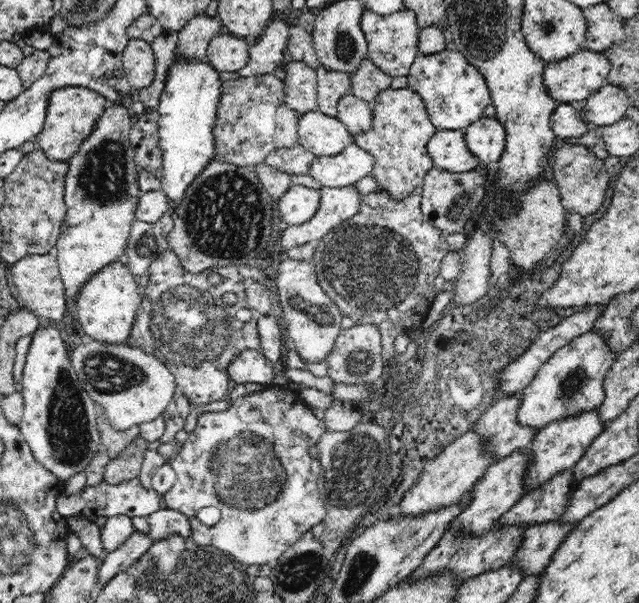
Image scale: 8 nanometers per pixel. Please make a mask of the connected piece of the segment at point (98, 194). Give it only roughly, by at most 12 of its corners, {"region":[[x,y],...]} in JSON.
{"region":[[128,103],[67,160],[67,308],[121,260],[139,205]]}

